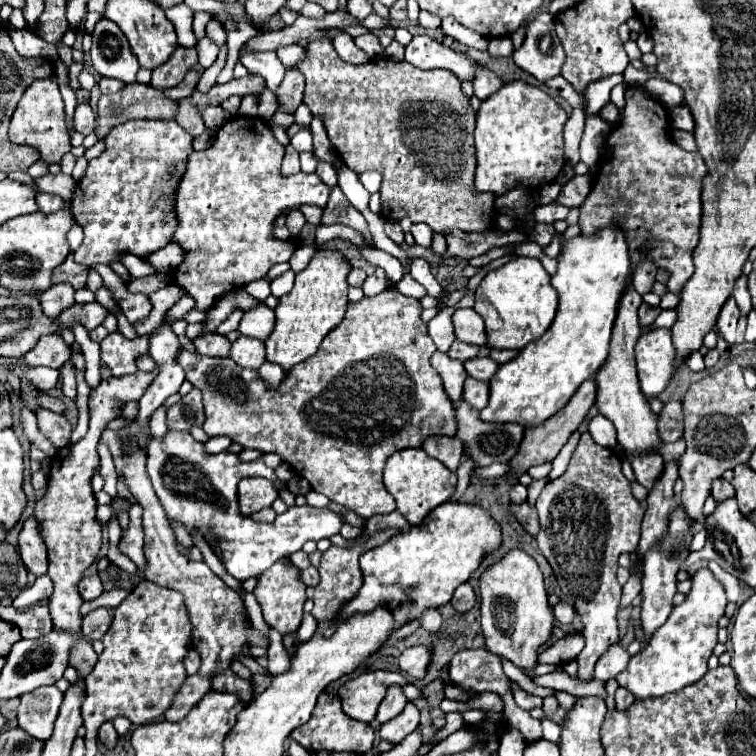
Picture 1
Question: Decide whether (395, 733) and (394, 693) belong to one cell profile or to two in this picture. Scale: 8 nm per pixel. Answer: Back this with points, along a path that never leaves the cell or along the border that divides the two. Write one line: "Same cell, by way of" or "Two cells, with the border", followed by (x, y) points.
Two cells, with the border (377, 727), (384, 726), (384, 723), (395, 719), (404, 711), (409, 702)

